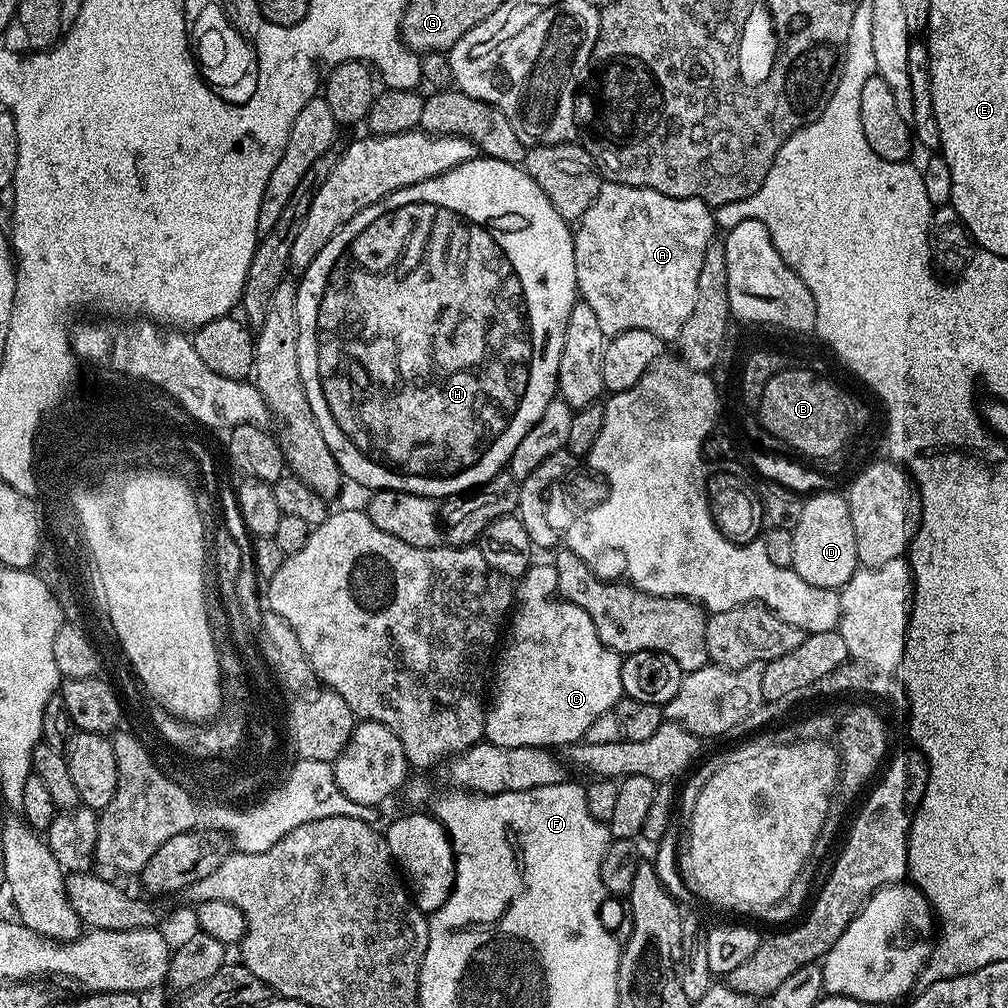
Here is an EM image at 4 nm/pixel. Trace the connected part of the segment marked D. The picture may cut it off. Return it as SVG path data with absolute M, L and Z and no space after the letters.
M833 490L819 491L809 495L802 506L798 526L790 529L794 542L792 568L810 586L843 589L845 584L861 567L858 558L858 542L854 538L854 518L850 518L847 495L840 496Z

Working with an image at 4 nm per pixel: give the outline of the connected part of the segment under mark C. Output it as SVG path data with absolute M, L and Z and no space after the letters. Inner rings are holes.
M533 563L515 585L506 635L494 664L496 697L493 700L491 697L490 707L484 717L487 743L503 748L530 746L549 750L559 749L559 744L575 744L583 741L586 730L602 715L611 713L624 695L621 653L606 647L602 638L598 638L598 630L594 630L594 622L590 622L590 614L565 600L559 590L558 574L551 563Z

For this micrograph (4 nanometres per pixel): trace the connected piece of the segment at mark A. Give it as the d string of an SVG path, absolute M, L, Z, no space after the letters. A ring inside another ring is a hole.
M601 183L598 198L580 216L572 238L579 299L594 310L604 336L611 338L626 330L650 330L662 341L675 341L682 326L686 326L686 318L690 318L690 310L694 310L702 258L713 238L713 209L698 198L674 198L649 188Z

